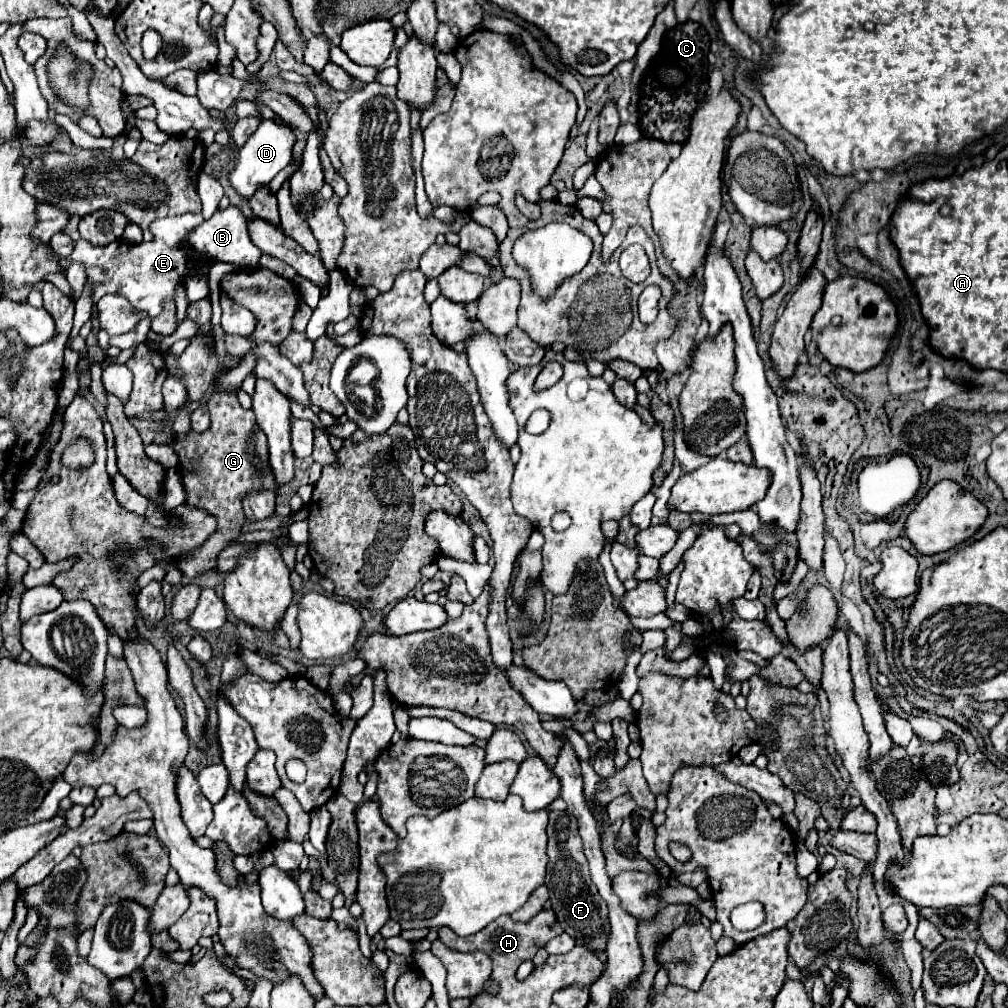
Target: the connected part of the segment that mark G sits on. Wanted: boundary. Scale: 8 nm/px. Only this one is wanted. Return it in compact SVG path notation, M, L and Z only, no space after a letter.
M213 393L207 407L211 413L211 427L203 433L191 429L185 435L175 435L171 445L179 459L181 483L187 495L185 505L203 509L217 519L217 531L205 541L205 545L185 551L177 557L181 573L189 579L217 569L219 553L243 533L245 495L259 491L279 493L273 469L269 467L269 445L265 433L257 425L255 413L251 409L243 409L233 393Z

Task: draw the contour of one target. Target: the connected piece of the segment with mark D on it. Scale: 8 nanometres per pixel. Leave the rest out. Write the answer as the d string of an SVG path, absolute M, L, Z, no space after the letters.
M263 119L259 123L257 131L239 149L239 163L231 173L231 185L239 191L239 195L249 199L253 195L253 189L257 189L261 185L269 185L269 181L281 169L285 169L289 165L295 141L297 141L297 137L295 137L295 133L293 133L293 129L289 125L277 123L275 119Z

